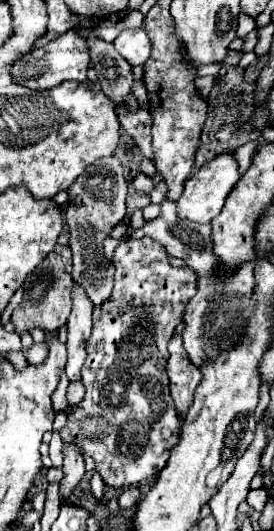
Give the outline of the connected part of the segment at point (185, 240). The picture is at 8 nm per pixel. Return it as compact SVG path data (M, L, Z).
M172 200L162 202L162 212L158 218L144 222L140 230L132 232L132 238L150 236L152 240L160 242L164 248L168 248L168 254L182 258L188 268L192 268L198 274L198 294L188 304L188 310L184 314L186 330L184 330L184 348L190 354L190 360L202 368L204 360L216 358L220 352L236 348L242 338L244 330L250 322L250 316L258 302L252 300L254 294L254 268L256 262L242 262L240 268L232 276L220 276L218 258L212 248L212 228L210 224L196 224L196 222L184 222L176 214L176 204Z

